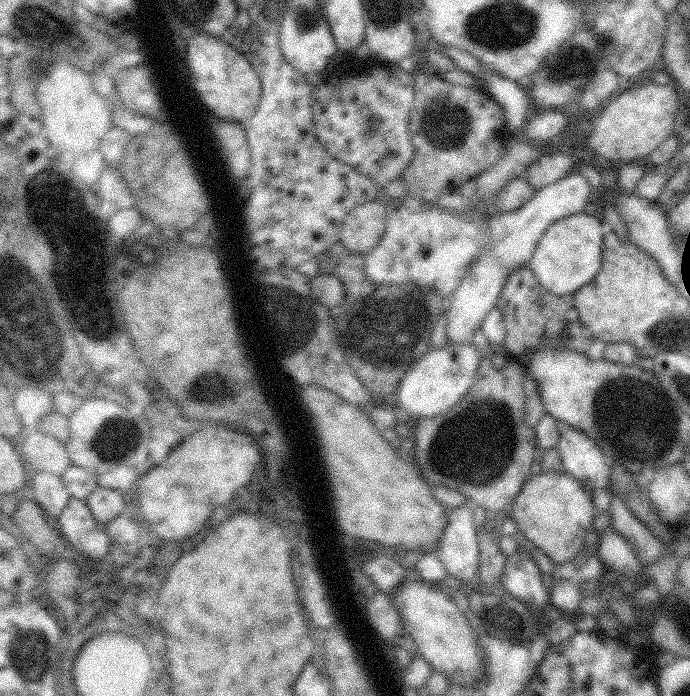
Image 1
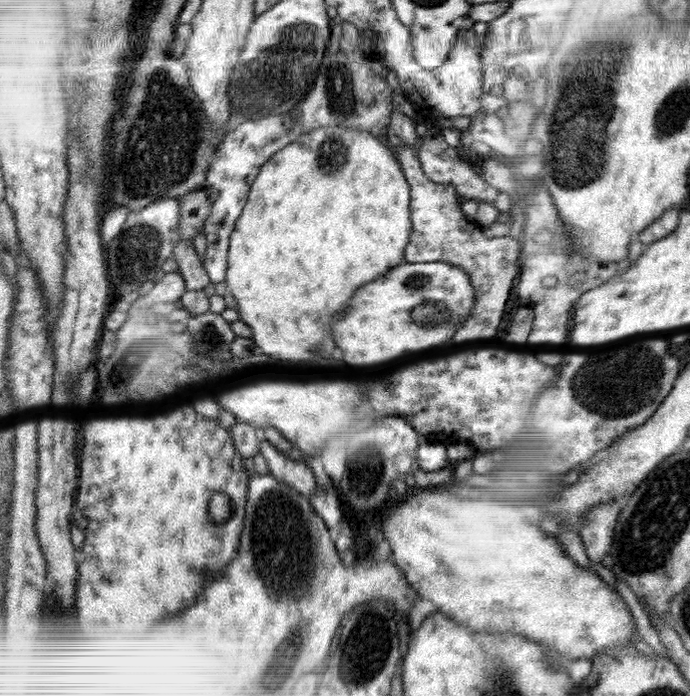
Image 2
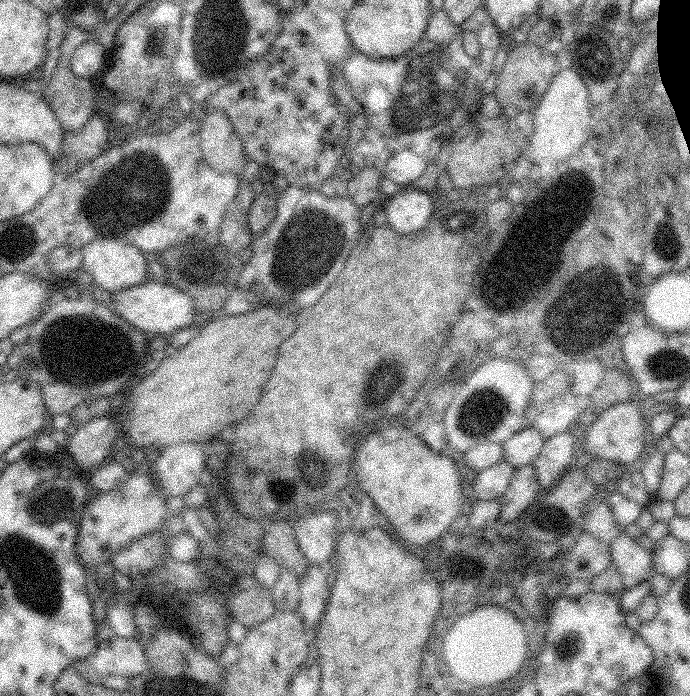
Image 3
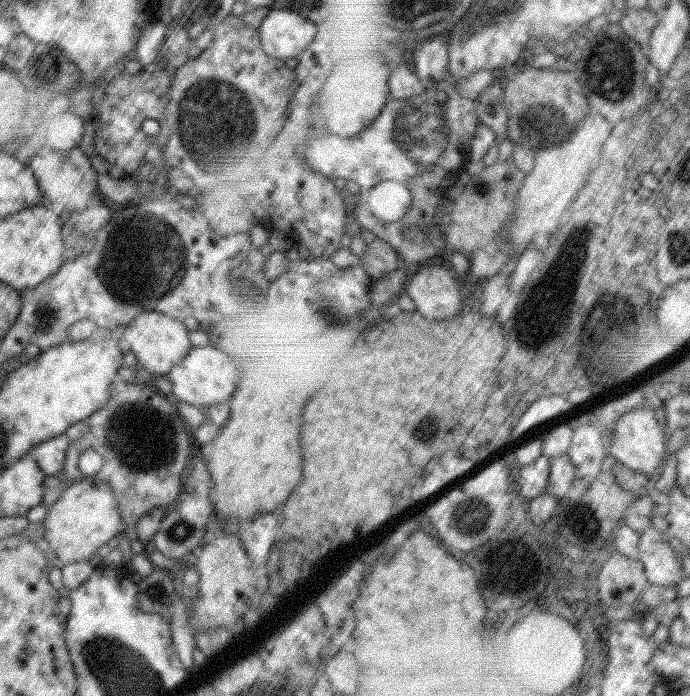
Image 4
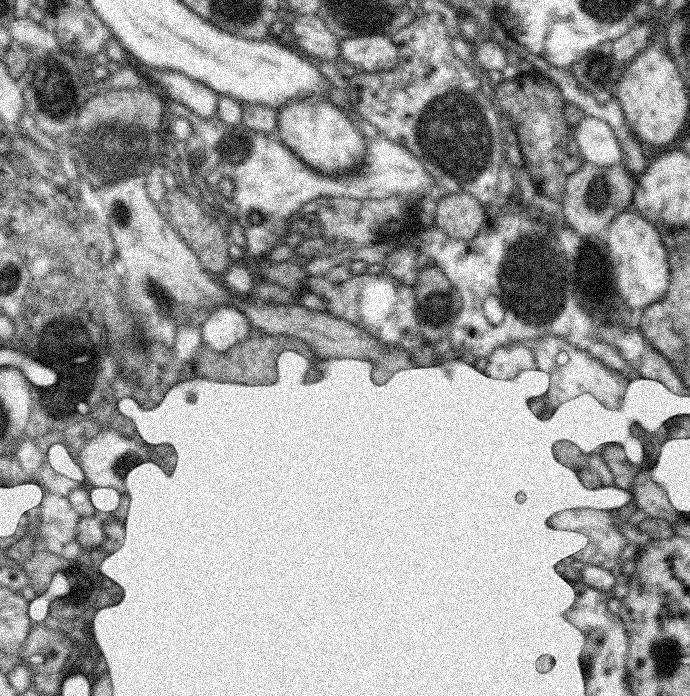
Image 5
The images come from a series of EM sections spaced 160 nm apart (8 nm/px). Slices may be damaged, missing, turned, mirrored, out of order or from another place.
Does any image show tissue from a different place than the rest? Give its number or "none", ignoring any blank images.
2

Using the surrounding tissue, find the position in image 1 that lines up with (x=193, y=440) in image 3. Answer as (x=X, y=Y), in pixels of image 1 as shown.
(x=350, y=521)

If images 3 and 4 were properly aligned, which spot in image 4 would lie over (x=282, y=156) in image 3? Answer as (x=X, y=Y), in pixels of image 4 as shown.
(x=291, y=230)

